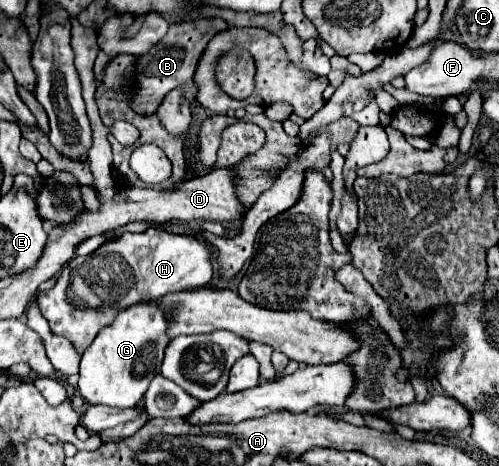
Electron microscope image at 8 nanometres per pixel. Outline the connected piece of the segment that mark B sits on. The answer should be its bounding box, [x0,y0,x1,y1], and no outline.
[132,19,228,115]

